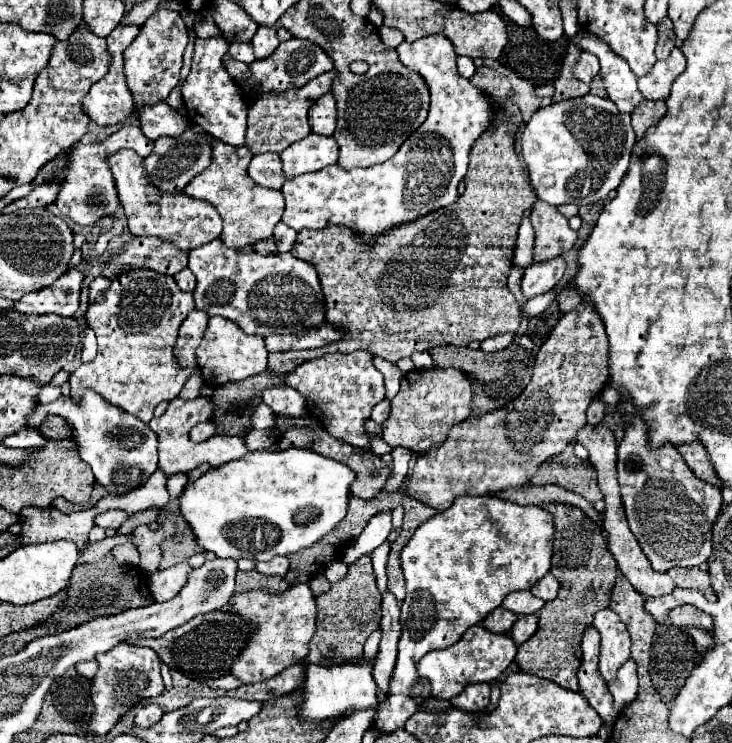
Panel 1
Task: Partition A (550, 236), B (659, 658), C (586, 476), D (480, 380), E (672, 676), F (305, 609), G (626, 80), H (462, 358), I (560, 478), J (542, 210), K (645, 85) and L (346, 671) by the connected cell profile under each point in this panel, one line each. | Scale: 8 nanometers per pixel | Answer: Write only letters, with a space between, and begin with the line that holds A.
A J
B E
C I
D H
F
G
K
L

